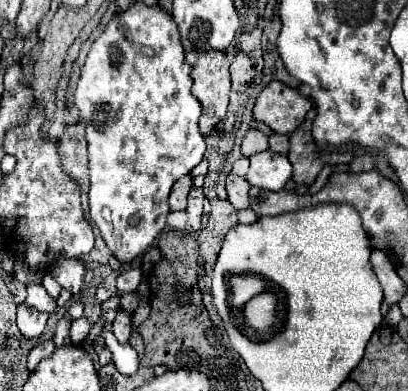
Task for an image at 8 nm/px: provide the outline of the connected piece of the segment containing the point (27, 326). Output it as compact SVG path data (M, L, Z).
M25 304L17 306L17 326L21 330L21 334L25 338L39 338L45 330L45 322L47 322L47 314L27 308Z

